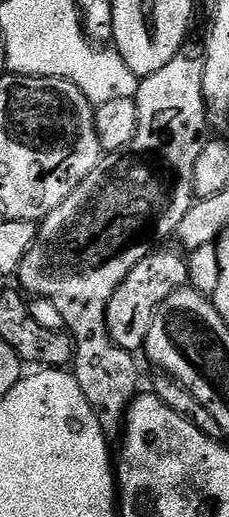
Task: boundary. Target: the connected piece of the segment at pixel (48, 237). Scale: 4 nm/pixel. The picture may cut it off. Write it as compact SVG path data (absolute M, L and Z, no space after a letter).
M193 42L184 43L180 48L179 54L174 58L170 58L170 62L166 62L166 66L162 66L162 70L154 70L154 74L150 74L141 79L140 85L136 88L134 97L136 105L138 106L138 134L132 139L131 148L126 148L119 154L105 155L103 159L101 159L100 165L72 191L70 198L66 198L66 202L62 202L62 206L58 206L58 210L51 212L39 225L34 246L30 248L26 254L26 258L22 258L22 262L20 263L18 281L20 280L21 286L19 285L19 287L23 289L29 297L49 300L50 302L54 302L54 306L58 306L58 310L62 310L64 327L70 333L75 347L78 349L80 372L77 371L75 373L75 378L82 386L82 394L86 394L86 402L90 402L90 406L96 412L98 426L102 426L105 436L112 442L119 441L121 437L123 437L128 407L132 404L132 401L136 399L141 388L140 368L136 365L137 357L131 352L117 348L112 342L111 334L108 332L108 307L110 306L110 298L114 298L114 290L118 290L118 286L126 278L126 274L130 274L130 270L134 270L134 266L138 266L138 262L142 262L142 258L149 256L157 246L163 245L160 243L162 243L167 236L170 236L170 238L176 236L176 231L182 222L182 218L186 218L186 214L192 209L194 197L196 196L194 166L198 166L198 158L202 155L204 145L210 136L210 133L208 133L210 117L208 115L208 107L204 101L204 95L202 94L204 44L200 42L198 42L198 44L192 43Z

